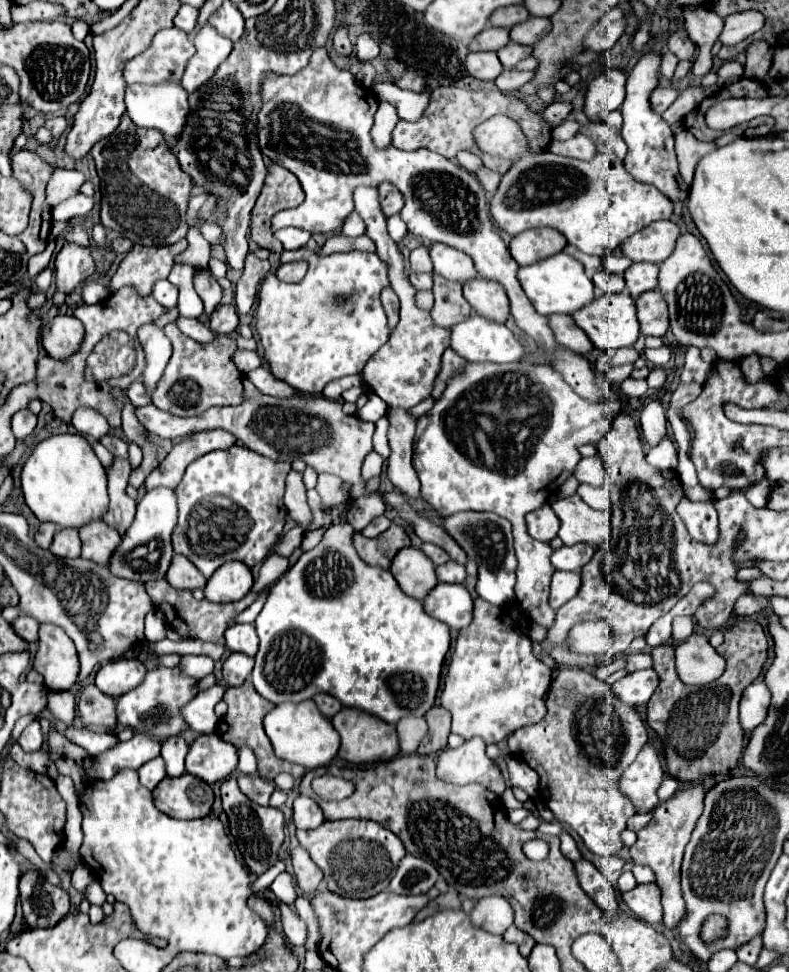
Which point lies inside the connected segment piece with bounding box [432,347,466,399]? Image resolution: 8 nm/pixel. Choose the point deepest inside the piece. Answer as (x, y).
(451, 362)

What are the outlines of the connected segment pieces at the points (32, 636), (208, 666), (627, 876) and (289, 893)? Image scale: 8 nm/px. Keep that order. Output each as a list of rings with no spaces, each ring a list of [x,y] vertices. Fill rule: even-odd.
[[[20,615],[20,617],[16,617],[16,619],[12,621],[12,627],[16,629],[16,633],[18,633],[22,639],[26,639],[26,641],[30,641],[30,643],[34,643],[34,641],[38,639],[38,627],[40,627],[40,623],[38,623],[34,617]]]
[[[184,655],[180,665],[184,675],[194,679],[202,679],[214,671],[214,661],[208,655]]]
[[[626,869],[626,871],[620,875],[620,881],[618,881],[618,887],[620,887],[620,891],[622,891],[622,893],[626,893],[626,891],[634,889],[636,885],[638,885],[638,883],[636,883],[636,879],[634,879],[632,871],[630,871],[630,869]]]
[[[282,871],[270,885],[270,889],[274,891],[274,895],[284,901],[284,903],[294,903],[296,899],[296,891],[294,891],[294,885],[292,885],[292,875],[288,871]]]

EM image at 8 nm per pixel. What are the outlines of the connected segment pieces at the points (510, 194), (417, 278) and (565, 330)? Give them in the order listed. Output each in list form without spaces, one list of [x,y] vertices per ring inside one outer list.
[[[494,115],[474,131],[480,151],[492,157],[514,159],[490,199],[490,215],[508,235],[518,235],[534,227],[558,229],[570,245],[588,255],[604,259],[618,245],[658,219],[668,219],[674,203],[654,185],[636,181],[614,153],[598,153],[590,161],[578,161],[550,151],[534,153],[528,149],[520,125],[506,115]]]
[[[410,275],[410,283],[416,287],[416,291],[422,291],[422,289],[432,289],[432,275]]]
[[[550,315],[550,327],[554,331],[554,337],[560,345],[564,345],[566,349],[572,349],[580,355],[586,355],[592,349],[590,339],[586,337],[586,333],[582,333],[582,329],[574,323],[574,319],[570,315]]]

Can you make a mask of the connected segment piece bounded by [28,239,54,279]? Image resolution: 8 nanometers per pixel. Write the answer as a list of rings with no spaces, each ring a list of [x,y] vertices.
[[[54,239],[48,241],[44,253],[40,253],[38,257],[32,257],[32,259],[28,261],[28,277],[30,277],[30,279],[34,279],[40,271],[44,271],[44,269],[48,267],[48,263],[52,261],[52,251],[54,251]]]

